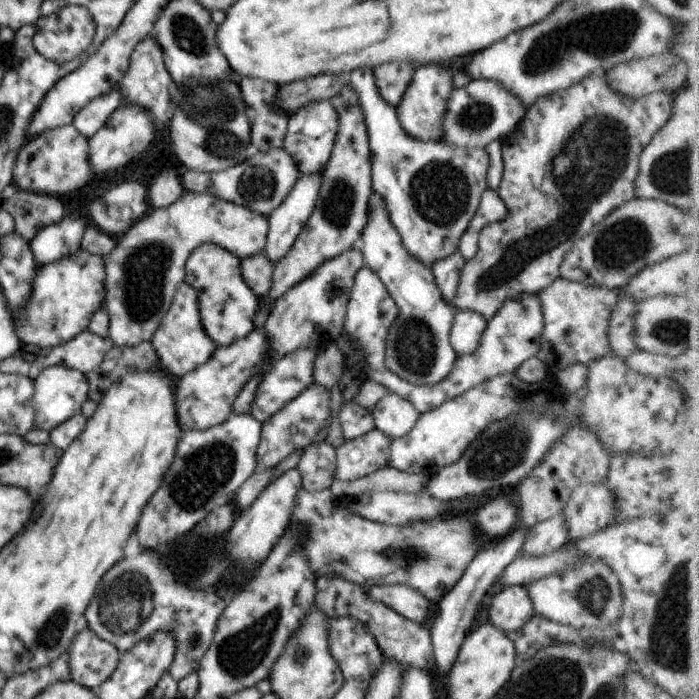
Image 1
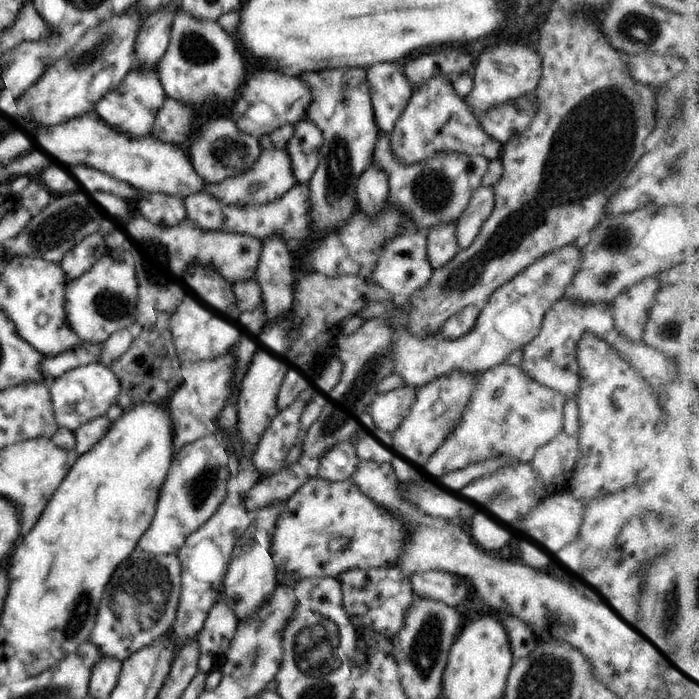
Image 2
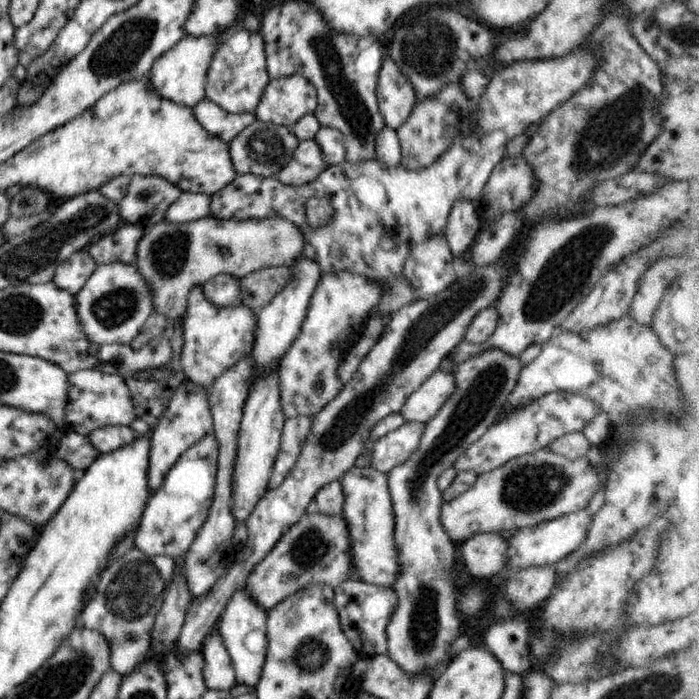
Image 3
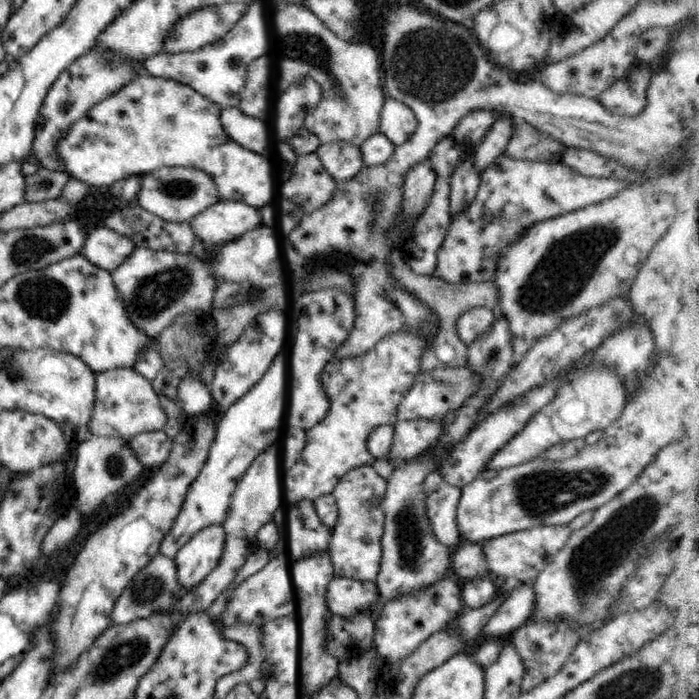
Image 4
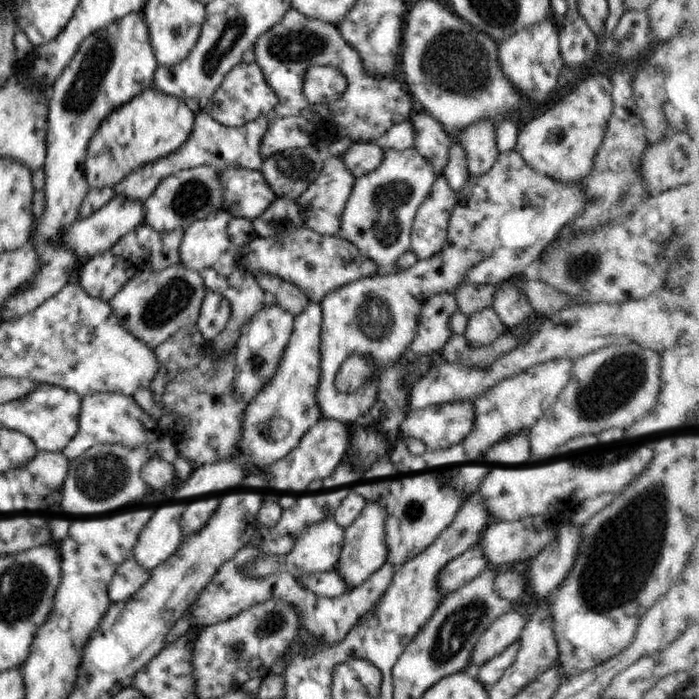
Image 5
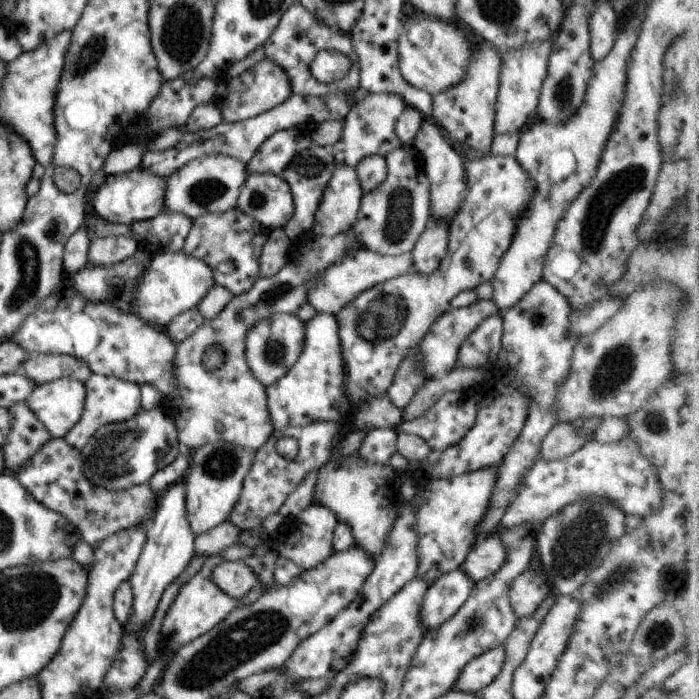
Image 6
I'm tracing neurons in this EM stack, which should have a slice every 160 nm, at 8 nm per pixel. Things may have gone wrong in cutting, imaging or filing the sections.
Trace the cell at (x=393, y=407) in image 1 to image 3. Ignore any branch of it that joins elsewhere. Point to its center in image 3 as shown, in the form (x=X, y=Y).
(x=424, y=403)

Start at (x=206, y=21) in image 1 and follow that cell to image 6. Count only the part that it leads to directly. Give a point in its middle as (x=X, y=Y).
(x=265, y=86)

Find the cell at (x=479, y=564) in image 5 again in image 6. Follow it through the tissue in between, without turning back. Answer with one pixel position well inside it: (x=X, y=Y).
(x=448, y=594)

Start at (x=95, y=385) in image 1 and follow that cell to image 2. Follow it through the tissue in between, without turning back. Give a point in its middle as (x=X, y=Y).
(x=141, y=365)

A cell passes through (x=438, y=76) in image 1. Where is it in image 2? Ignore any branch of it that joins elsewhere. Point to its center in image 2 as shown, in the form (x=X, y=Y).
(x=437, y=122)

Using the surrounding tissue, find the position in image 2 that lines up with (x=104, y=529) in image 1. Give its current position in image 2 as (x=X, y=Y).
(x=112, y=530)

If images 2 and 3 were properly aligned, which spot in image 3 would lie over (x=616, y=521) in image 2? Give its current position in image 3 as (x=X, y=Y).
(x=631, y=521)

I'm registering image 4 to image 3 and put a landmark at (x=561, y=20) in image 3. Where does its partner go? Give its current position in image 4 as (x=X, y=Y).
(x=560, y=35)

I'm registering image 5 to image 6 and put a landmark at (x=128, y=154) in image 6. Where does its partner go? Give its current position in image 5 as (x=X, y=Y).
(x=133, y=161)

